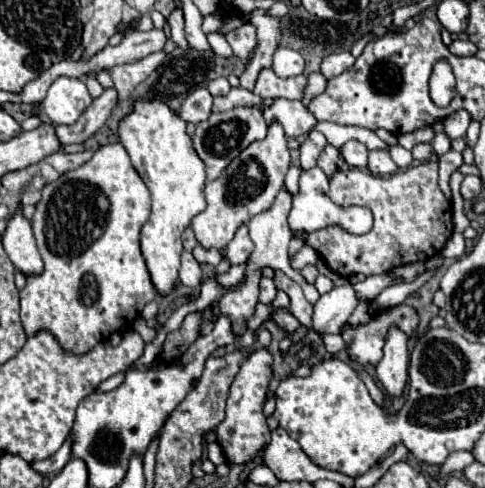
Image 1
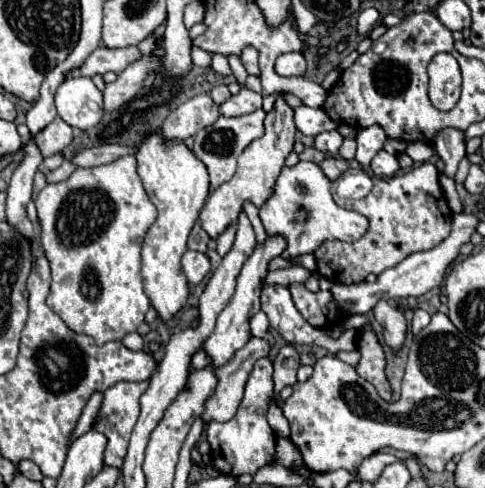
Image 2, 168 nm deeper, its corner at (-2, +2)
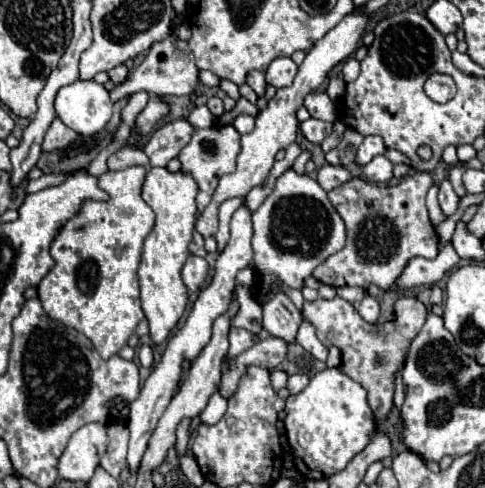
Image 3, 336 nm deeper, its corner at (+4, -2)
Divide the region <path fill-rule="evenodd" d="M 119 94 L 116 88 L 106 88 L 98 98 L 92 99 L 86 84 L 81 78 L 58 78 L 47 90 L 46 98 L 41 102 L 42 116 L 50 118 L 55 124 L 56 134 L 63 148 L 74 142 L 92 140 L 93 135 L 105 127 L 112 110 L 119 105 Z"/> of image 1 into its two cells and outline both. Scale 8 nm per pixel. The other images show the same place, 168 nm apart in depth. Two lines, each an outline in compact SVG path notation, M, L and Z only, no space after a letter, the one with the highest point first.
M61 77L47 90L40 109L42 116L50 118L53 124L69 125L77 122L92 102L83 79Z
M106 88L98 98L94 98L92 105L84 111L80 119L74 124L55 125L56 134L63 148L74 142L92 140L93 135L105 127L110 119L112 110L119 105L119 94L116 88Z

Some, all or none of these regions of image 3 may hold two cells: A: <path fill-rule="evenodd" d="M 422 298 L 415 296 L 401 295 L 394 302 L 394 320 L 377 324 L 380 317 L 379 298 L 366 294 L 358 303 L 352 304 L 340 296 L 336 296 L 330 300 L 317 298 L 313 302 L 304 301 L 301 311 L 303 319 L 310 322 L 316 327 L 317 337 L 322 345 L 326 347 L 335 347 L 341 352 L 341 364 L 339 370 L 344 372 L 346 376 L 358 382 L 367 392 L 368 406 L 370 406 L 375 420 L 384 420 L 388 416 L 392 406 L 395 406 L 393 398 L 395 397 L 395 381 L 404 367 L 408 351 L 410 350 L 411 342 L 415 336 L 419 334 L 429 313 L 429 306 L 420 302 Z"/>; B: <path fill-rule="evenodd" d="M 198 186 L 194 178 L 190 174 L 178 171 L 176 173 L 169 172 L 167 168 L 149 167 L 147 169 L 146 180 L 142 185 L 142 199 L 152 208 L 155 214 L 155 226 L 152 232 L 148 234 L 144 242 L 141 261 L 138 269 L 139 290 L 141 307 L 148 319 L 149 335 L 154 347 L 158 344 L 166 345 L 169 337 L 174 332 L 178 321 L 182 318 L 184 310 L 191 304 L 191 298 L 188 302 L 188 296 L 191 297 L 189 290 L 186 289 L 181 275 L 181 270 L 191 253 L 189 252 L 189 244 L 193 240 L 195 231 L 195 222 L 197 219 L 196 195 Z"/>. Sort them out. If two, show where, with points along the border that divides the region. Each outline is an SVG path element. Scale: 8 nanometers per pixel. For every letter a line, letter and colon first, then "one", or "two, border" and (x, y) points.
A: two, border (354, 304), (357, 312), (365, 320), (376, 323)
B: one

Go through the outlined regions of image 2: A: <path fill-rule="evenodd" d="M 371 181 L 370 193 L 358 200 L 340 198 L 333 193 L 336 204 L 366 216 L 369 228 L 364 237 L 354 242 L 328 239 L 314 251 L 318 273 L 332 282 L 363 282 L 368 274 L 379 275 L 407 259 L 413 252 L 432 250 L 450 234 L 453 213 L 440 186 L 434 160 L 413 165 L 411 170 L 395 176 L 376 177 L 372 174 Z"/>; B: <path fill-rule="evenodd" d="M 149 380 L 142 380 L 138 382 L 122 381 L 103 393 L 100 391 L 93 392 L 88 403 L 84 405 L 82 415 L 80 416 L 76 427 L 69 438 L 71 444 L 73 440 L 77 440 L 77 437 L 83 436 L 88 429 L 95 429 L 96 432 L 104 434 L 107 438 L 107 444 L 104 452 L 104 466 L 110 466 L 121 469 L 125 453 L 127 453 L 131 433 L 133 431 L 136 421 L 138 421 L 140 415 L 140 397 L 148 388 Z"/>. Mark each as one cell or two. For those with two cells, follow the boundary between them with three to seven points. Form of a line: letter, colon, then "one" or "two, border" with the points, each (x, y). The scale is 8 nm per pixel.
A: one
B: two, border (103, 393), (98, 413), (91, 425), (92, 428)

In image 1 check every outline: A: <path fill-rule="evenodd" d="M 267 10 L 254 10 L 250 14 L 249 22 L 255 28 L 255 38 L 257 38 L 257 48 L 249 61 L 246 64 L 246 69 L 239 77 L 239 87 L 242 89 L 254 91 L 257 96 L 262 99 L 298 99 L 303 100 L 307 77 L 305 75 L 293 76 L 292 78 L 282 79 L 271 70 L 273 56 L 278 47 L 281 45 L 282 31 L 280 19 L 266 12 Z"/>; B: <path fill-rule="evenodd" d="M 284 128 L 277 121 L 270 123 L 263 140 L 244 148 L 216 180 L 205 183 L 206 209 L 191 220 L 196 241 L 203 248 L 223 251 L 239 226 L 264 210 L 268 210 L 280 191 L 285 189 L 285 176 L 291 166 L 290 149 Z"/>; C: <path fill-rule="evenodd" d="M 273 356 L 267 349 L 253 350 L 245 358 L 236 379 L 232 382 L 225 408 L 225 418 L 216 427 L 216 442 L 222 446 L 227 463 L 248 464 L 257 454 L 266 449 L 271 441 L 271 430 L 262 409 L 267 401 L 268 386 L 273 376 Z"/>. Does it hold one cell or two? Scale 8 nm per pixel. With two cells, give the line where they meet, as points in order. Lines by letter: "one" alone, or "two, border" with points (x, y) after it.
A: two, border (270, 68), (264, 67), (257, 74), (253, 87), (254, 90)
B: one
C: one

